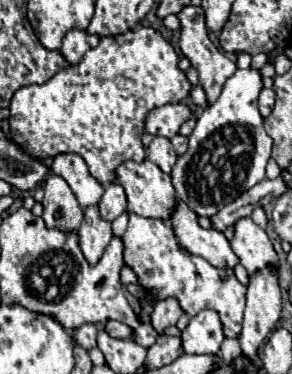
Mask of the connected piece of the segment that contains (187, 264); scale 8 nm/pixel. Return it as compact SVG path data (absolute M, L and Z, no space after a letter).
M129 214L129 226L123 234L125 264L133 268L139 284L145 290L153 290L157 298L177 298L185 314L195 316L203 308L219 312L225 336L239 336L245 310L245 286L235 278L233 270L219 270L201 258L191 258L179 250L177 244L167 242L167 230L153 230L153 220L141 220L137 214Z

